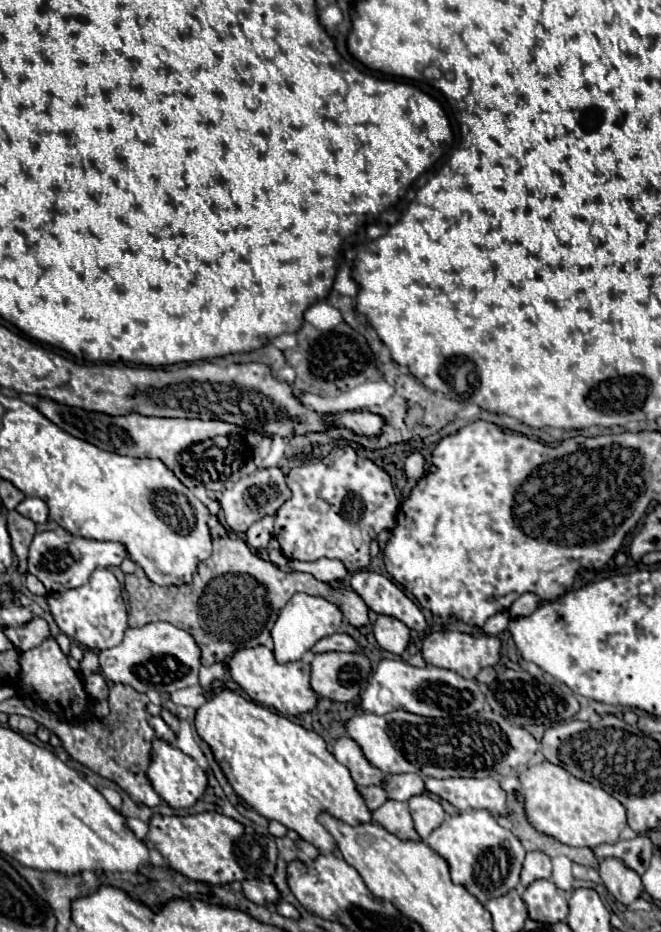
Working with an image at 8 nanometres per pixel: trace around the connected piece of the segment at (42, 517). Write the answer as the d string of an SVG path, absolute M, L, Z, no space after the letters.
M26 497L18 507L18 513L32 519L34 523L46 523L48 521L48 505L38 497Z

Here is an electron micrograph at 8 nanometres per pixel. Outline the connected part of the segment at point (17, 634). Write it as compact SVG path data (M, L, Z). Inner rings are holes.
M34 617L28 625L12 627L12 629L6 629L4 633L14 643L14 647L18 651L28 651L32 647L38 647L44 639L50 637L50 627L48 627L48 623L44 619Z

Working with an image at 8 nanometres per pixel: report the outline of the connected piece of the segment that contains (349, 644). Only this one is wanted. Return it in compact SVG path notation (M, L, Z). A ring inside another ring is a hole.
M334 633L330 637L320 639L312 649L312 653L324 653L324 651L358 651L356 641L346 633Z

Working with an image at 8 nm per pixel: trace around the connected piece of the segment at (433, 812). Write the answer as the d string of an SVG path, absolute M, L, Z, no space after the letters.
M418 795L408 801L410 815L414 819L416 831L422 839L426 839L442 821L444 821L444 809L442 805L430 797L430 795Z

